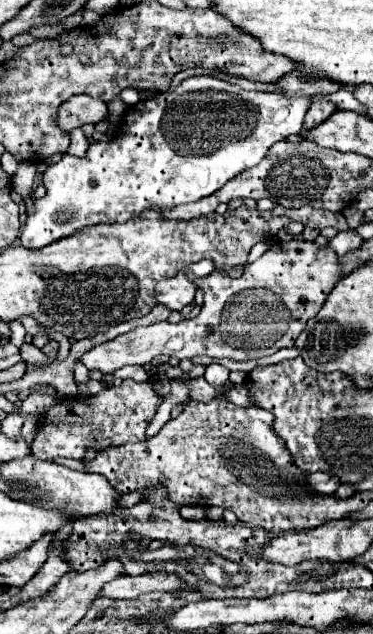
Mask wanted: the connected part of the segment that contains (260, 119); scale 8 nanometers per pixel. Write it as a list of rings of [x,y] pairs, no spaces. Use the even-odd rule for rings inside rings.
[[[189,77],[175,91],[157,93],[129,107],[111,143],[93,143],[85,157],[65,153],[59,163],[49,165],[43,175],[47,193],[43,199],[35,199],[35,209],[27,215],[21,231],[21,245],[27,249],[41,249],[89,225],[121,223],[151,207],[175,207],[203,199],[241,171],[257,165],[273,143],[283,141],[287,135],[301,133],[309,107],[311,97],[287,99],[277,93],[245,91],[217,77]]]

